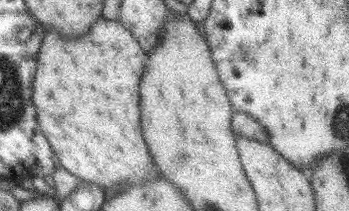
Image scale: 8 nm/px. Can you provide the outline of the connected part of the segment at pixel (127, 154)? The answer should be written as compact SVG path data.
M101 16L94 21L94 24L90 25L90 29L86 33L76 37L62 38L56 30L44 30L40 48L38 53L36 53L36 60L36 74L34 74L34 80L32 80L32 104L36 108L38 128L59 160L59 166L65 168L72 176L79 178L79 181L94 184L103 190L114 185L120 185L120 190L122 190L122 188L128 186L128 180L132 184L132 182L140 182L140 180L148 178L148 172L152 170L152 160L150 160L148 148L146 148L146 144L142 140L140 124L138 124L138 100L140 100L138 83L140 83L142 71L144 71L147 54L144 49L140 48L138 41L131 35L131 32L126 30L119 21L107 20Z

